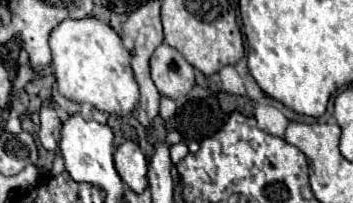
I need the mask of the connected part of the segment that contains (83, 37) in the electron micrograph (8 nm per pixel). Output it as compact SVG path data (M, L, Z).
M93 17L65 19L59 23L49 39L53 51L53 69L59 93L75 103L89 103L103 113L129 117L139 103L139 87L131 71L131 55L125 51L121 37L107 25Z

